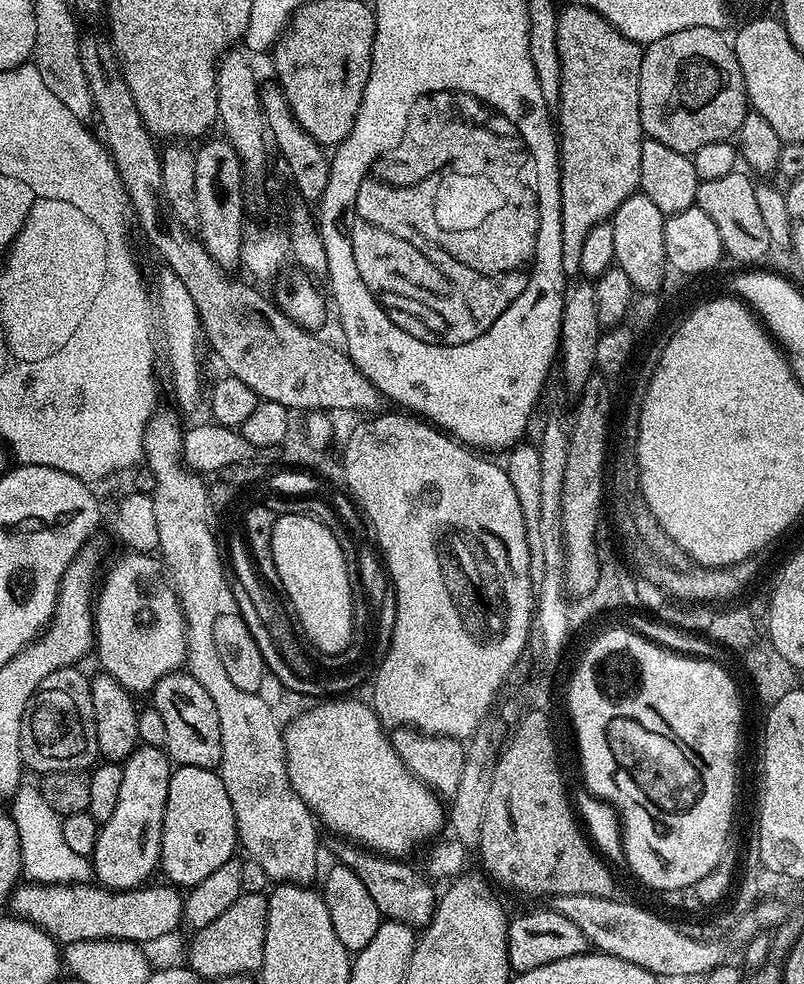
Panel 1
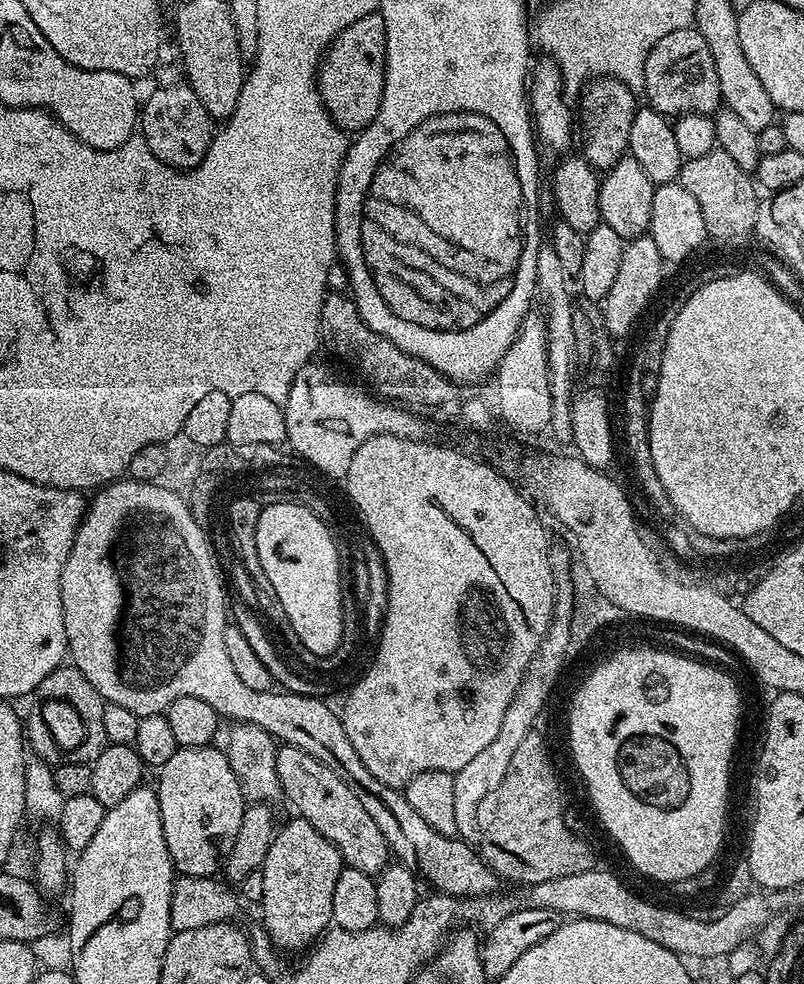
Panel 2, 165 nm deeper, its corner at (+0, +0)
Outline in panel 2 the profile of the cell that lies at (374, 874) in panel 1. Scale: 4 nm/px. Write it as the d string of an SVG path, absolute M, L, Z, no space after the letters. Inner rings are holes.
M284 744L276 749L276 773L283 799L288 799L296 807L295 815L310 822L318 834L322 834L338 850L345 865L354 870L362 870L373 878L390 863L390 853L382 830L374 826L374 818L358 802L358 797L350 786L330 766L322 766L318 758L310 758L306 750L298 750L292 744Z

